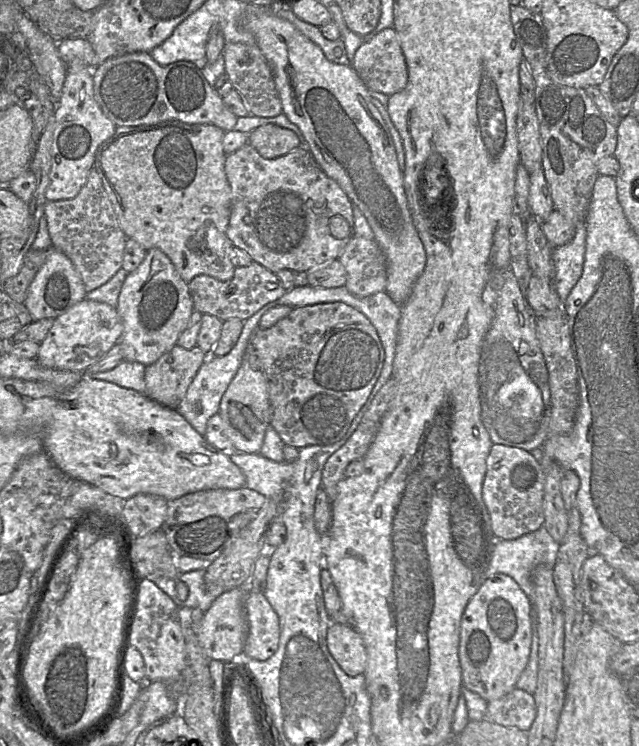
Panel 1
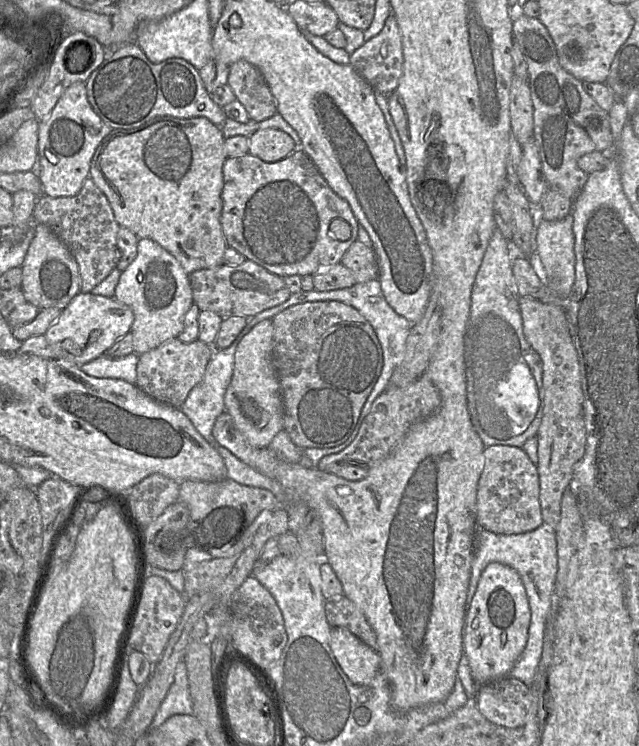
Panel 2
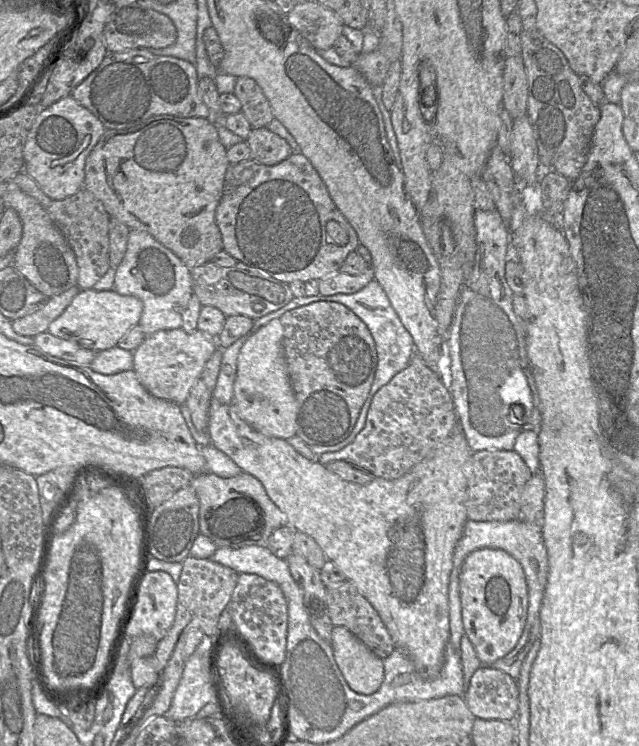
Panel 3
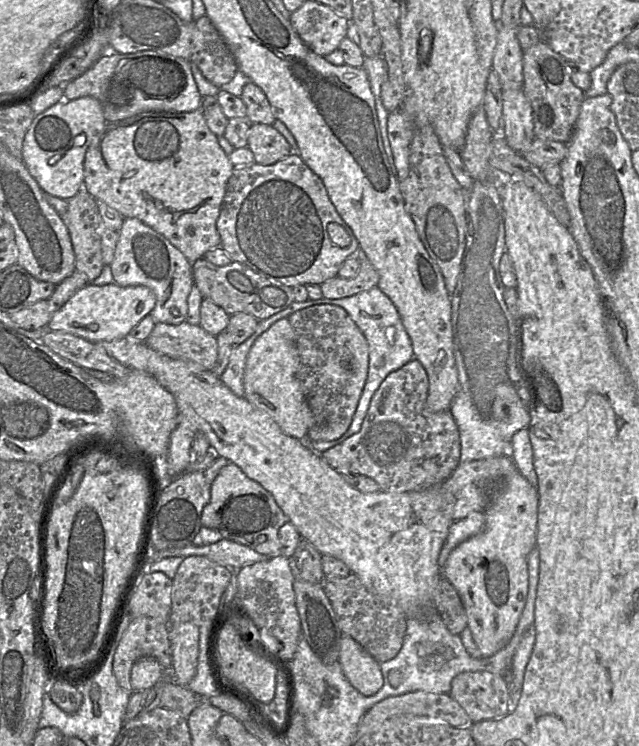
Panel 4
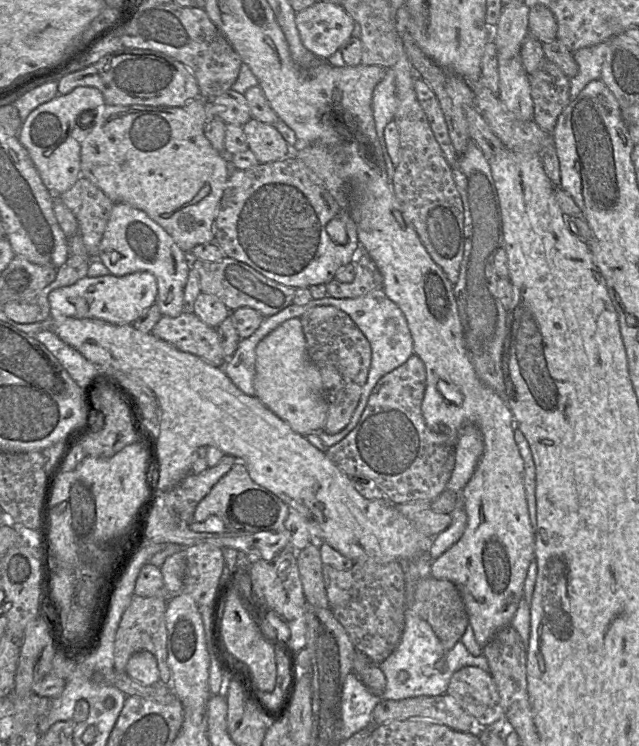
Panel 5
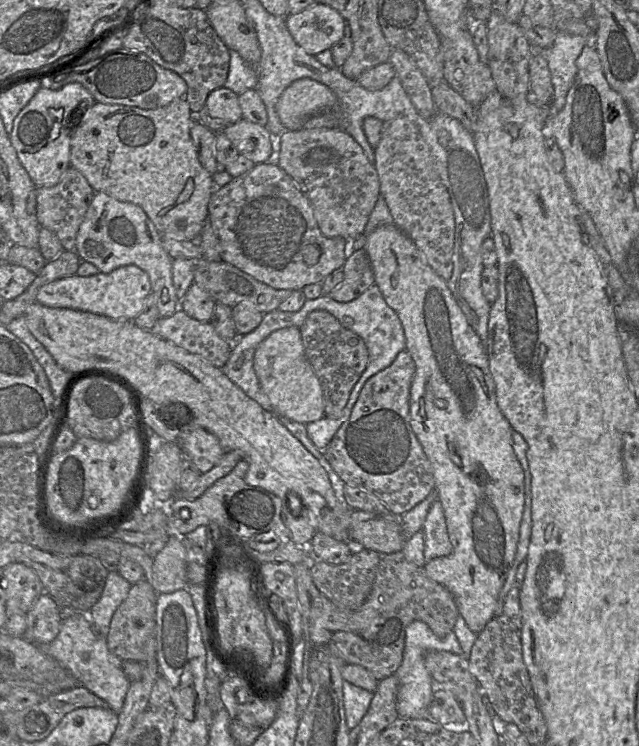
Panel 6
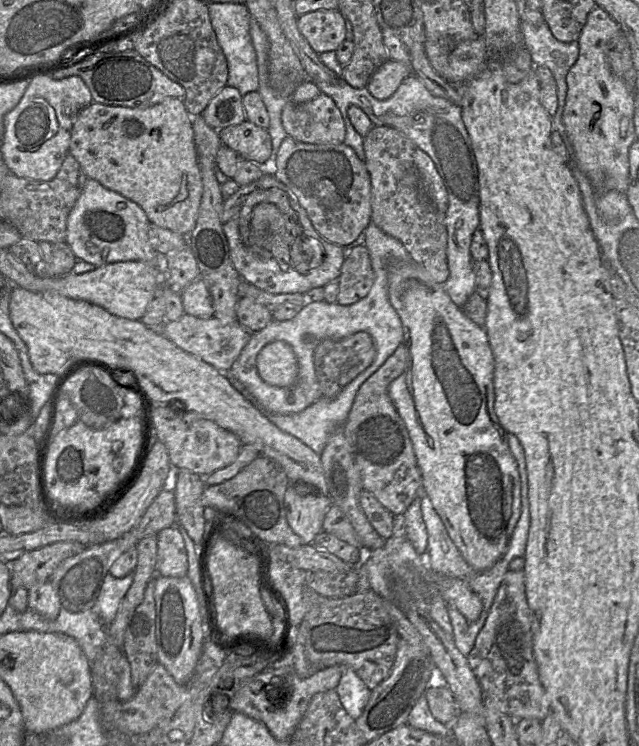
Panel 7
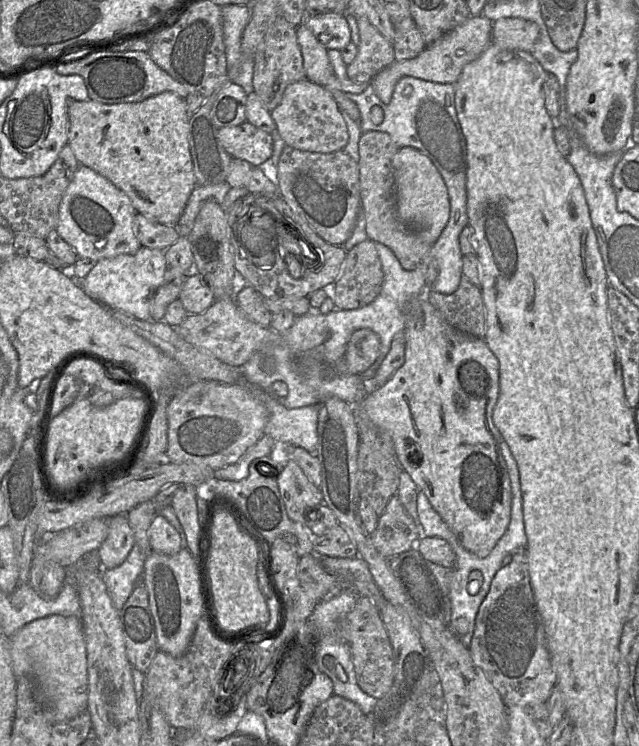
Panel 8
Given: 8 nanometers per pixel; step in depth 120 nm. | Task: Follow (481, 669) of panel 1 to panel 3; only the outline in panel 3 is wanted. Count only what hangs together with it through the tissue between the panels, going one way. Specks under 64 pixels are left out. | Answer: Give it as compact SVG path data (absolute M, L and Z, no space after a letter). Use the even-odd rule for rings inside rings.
M475 550L463 562L459 592L464 633L472 643L482 666L489 666L508 654L523 632L528 610L528 592L523 569L504 550Z

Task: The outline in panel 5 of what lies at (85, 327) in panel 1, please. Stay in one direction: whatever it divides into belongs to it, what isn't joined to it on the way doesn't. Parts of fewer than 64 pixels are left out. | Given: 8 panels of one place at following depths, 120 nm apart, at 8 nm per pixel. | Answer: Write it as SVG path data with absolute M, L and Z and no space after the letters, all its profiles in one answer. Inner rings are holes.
M149 272L125 276L86 276L73 285L56 288L49 293L50 318L97 319L115 325L129 325L156 303L157 291L157 281Z

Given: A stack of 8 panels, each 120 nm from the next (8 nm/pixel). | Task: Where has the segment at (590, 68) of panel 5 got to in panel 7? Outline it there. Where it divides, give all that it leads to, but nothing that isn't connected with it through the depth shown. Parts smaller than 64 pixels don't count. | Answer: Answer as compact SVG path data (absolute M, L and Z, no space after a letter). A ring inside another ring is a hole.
M521 21L520 31L534 65L546 67L553 74L557 86L558 107L552 117L552 131L559 132L568 148L569 138L562 116L567 94L566 76L578 58L578 41L569 43L558 41L546 22L534 25Z

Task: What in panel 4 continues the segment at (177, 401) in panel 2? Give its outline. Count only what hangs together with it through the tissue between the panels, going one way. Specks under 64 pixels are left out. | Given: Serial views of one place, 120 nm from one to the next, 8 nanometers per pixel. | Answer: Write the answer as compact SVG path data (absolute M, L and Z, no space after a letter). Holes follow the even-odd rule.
M186 321L179 325L155 324L145 344L159 354L191 361L210 371L217 361L216 337L200 325L191 325Z

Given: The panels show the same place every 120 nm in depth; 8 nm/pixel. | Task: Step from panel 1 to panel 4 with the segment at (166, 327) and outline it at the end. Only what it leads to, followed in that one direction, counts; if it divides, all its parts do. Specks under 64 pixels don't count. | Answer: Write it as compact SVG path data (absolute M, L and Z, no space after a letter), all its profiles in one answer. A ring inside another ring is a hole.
M124 218L120 237L116 244L114 259L110 264L113 283L121 287L145 286L156 297L156 303L150 316L155 324L165 323L179 325L186 321L188 311L188 296L194 286L192 263L174 247L163 235L136 218Z

